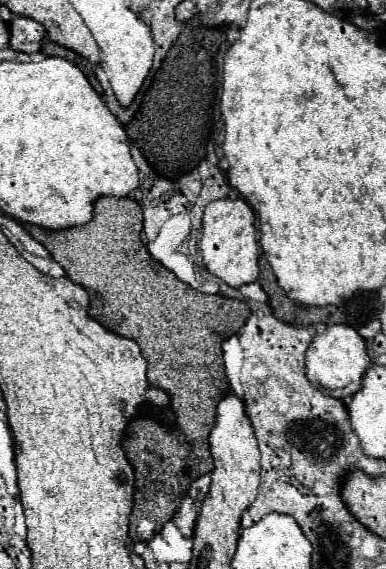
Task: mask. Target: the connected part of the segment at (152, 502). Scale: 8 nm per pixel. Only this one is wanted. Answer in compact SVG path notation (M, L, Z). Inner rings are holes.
M102 196L94 202L94 216L88 224L72 226L64 230L46 230L34 224L22 224L22 228L38 240L52 258L66 270L66 276L82 284L86 290L92 290L94 300L102 306L100 310L92 310L94 318L100 320L108 330L132 338L142 348L142 356L148 362L148 384L152 388L160 388L170 398L170 410L176 416L176 424L170 426L162 420L160 408L142 406L142 414L134 416L126 428L122 438L122 450L134 468L134 508L130 516L130 536L138 540L136 526L142 518L152 518L156 530L160 530L168 520L172 520L174 512L182 504L182 498L188 494L190 484L200 476L212 470L212 458L208 448L208 432L216 422L216 406L222 396L230 390L228 378L224 374L222 362L222 340L238 334L250 316L250 308L246 302L232 300L220 294L202 294L182 280L178 280L168 268L164 268L158 260L154 260L146 246L140 242L142 228L142 208L132 198L114 198ZM114 318L120 318L120 324L114 324Z

